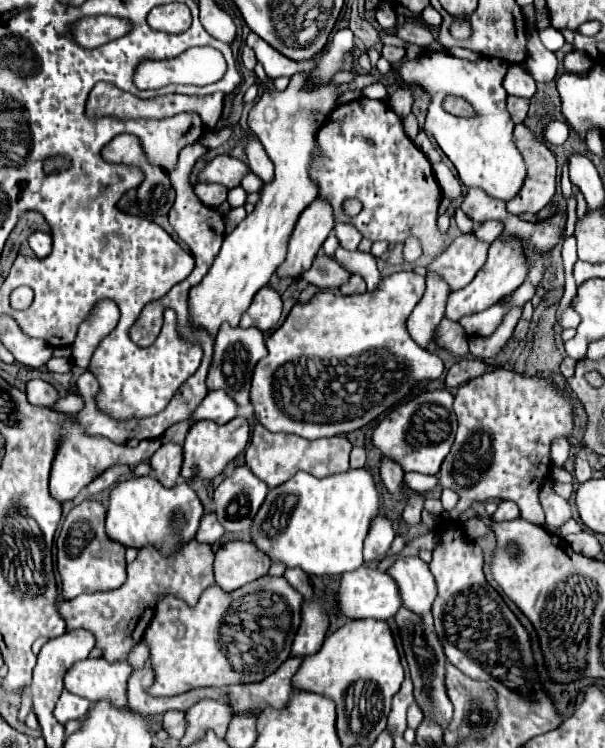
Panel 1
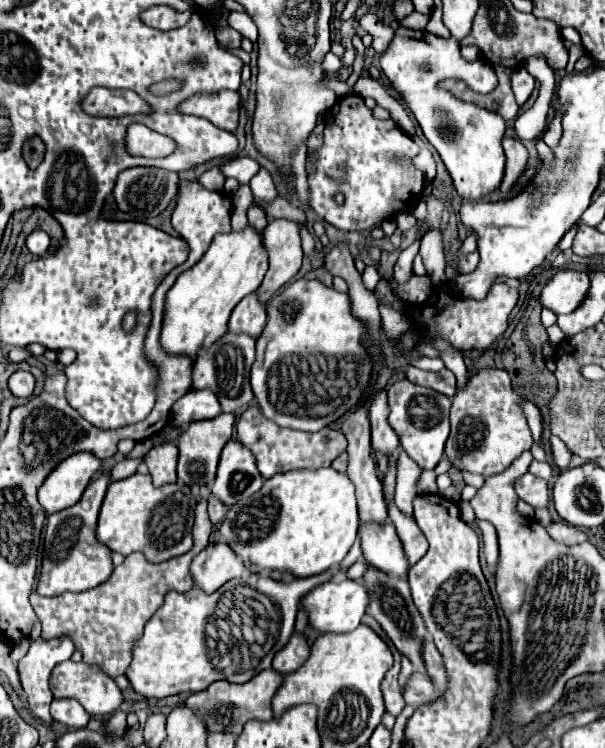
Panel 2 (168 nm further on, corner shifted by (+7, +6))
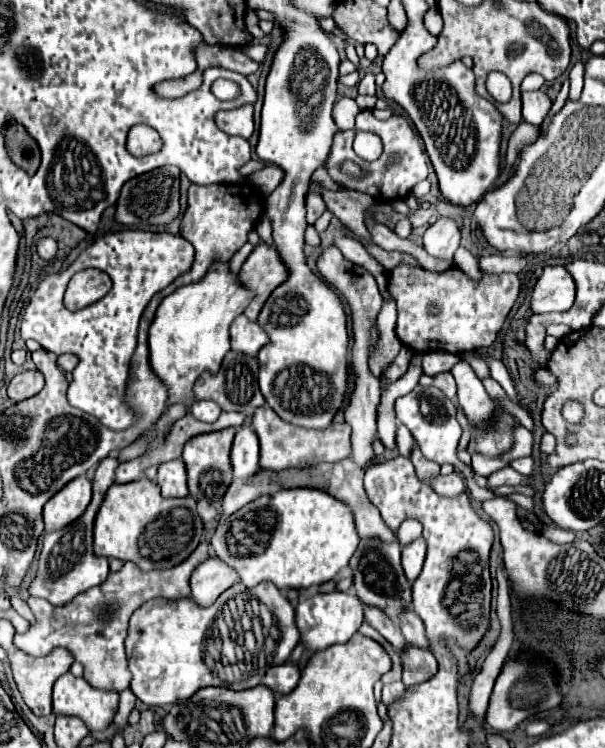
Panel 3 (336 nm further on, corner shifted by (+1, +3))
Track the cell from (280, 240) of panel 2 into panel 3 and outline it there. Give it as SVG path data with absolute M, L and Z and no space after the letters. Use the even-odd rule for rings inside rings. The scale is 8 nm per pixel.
M258 245L250 257L244 261L240 273L238 273L238 283L246 289L256 291L256 297L250 301L250 305L246 307L244 315L250 321L256 321L262 305L266 303L266 299L270 297L270 293L284 283L288 277L288 269L286 265L282 265L282 259L278 257L274 247L268 245Z

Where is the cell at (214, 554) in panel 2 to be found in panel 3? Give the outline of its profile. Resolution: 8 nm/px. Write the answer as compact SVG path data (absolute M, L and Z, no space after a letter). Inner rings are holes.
M210 555L206 563L198 565L190 577L190 599L200 607L210 607L220 593L232 587L238 581L238 575L228 565L222 565L218 557Z

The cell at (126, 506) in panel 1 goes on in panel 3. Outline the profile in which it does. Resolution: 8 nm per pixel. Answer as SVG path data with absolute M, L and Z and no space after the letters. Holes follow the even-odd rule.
M142 477L124 485L114 483L96 513L94 521L94 553L132 561L144 571L170 569L198 547L202 537L202 521L192 497L164 499L154 481Z

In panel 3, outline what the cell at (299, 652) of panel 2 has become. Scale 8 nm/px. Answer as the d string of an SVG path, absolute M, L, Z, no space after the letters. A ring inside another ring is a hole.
M284 663L278 667L272 667L266 671L266 675L262 677L262 685L266 685L268 689L272 689L276 695L286 695L294 689L294 685L300 679L300 669L294 663Z

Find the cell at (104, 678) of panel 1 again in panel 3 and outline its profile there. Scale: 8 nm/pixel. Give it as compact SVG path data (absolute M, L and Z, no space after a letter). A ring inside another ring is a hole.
M64 673L54 683L52 713L78 717L90 731L104 731L110 727L118 711L118 693L94 689L82 677Z

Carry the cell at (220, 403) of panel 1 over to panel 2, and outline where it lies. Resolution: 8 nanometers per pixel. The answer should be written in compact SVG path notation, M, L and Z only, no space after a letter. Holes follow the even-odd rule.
M190 390L184 398L176 400L176 406L172 406L172 424L186 426L192 420L216 418L220 412L220 402L212 390Z

